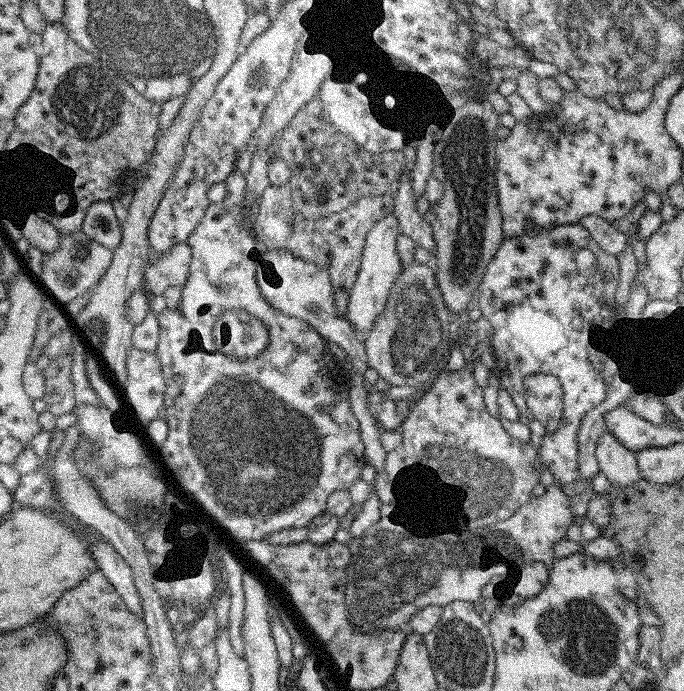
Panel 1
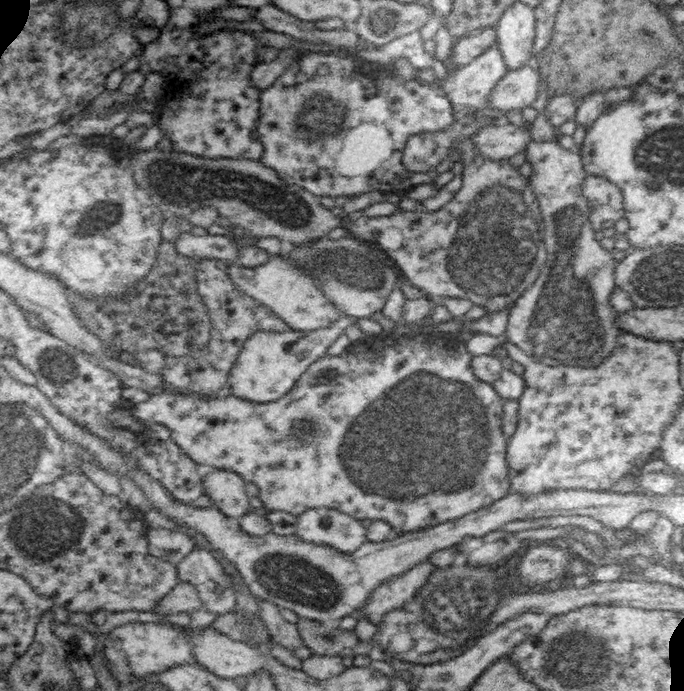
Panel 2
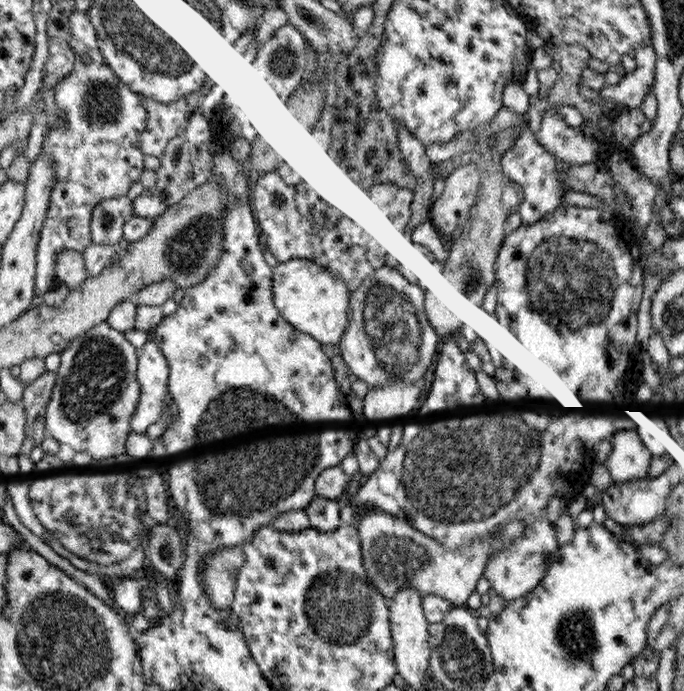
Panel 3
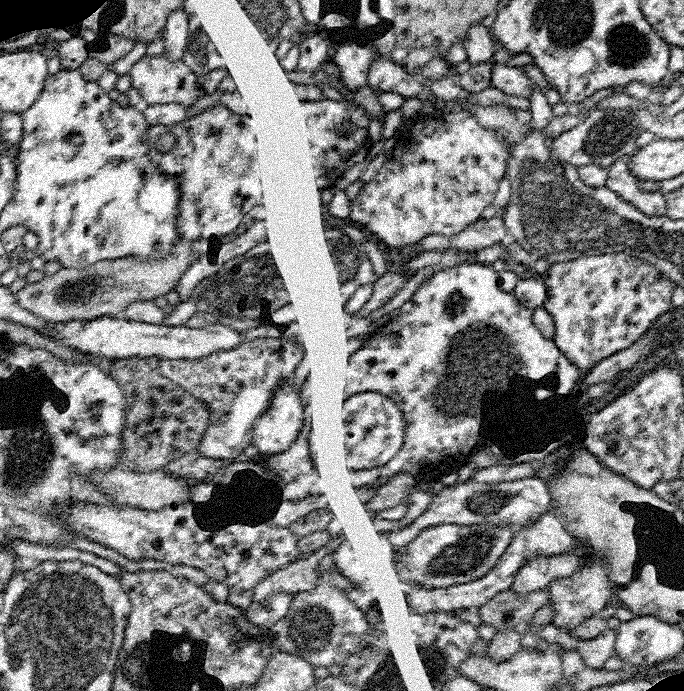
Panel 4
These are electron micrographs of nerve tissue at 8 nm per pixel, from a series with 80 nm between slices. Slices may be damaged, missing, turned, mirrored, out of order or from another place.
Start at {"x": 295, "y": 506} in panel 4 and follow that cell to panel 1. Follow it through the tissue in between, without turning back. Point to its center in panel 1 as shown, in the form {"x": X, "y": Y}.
{"x": 173, "y": 268}

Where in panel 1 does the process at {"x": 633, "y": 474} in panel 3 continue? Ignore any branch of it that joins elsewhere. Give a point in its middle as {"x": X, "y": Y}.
{"x": 619, "y": 464}

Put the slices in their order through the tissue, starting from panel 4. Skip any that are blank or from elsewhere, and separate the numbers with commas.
4, 1, 2, 3

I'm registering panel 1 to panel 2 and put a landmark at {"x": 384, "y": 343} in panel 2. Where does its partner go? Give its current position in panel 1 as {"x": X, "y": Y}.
{"x": 344, "y": 393}

